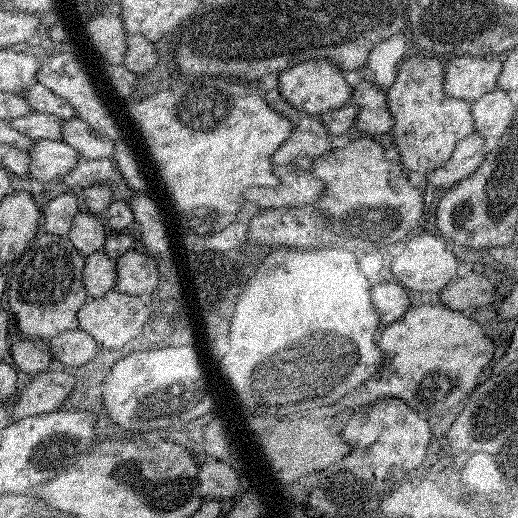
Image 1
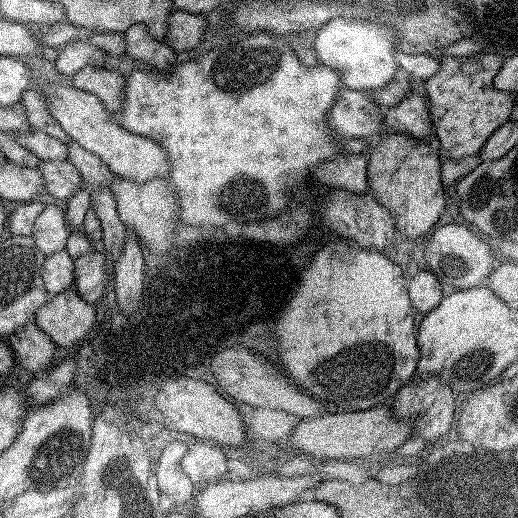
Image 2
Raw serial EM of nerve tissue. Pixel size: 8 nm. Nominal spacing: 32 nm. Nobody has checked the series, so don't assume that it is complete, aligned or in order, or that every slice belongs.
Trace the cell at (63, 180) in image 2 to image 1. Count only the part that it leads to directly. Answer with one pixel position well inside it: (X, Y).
(51, 159)

